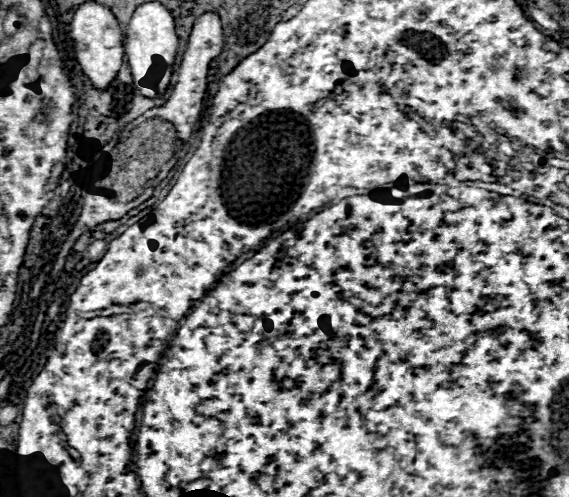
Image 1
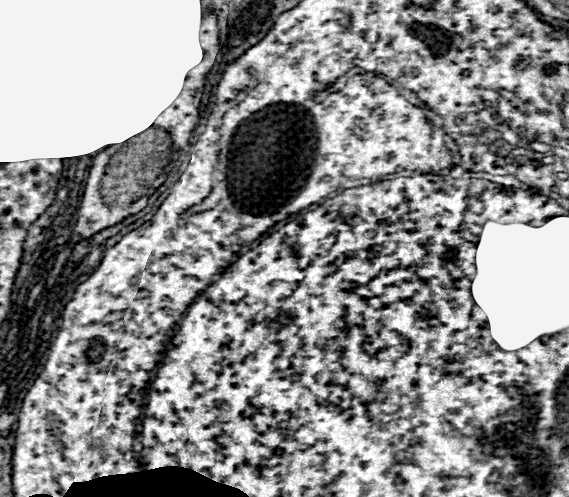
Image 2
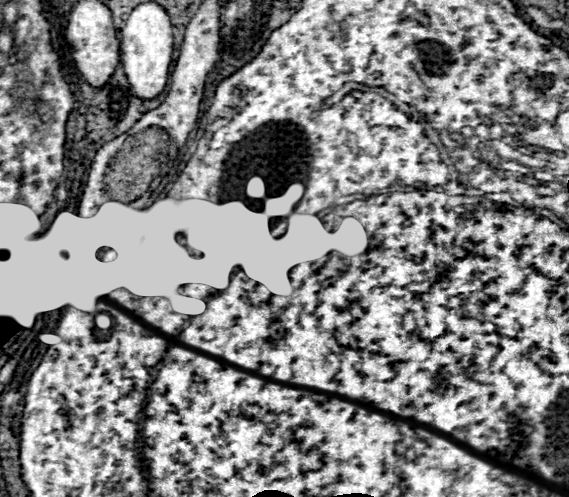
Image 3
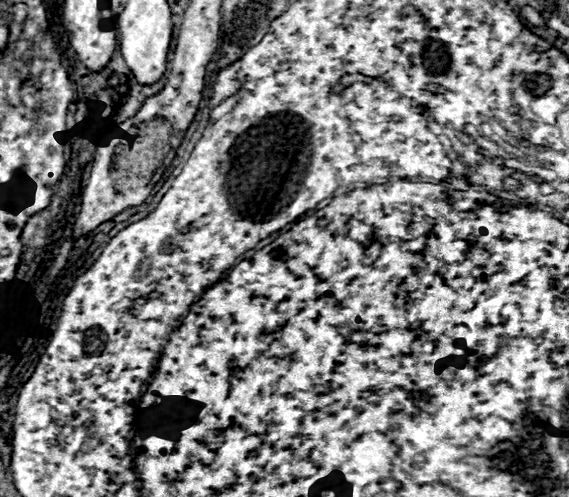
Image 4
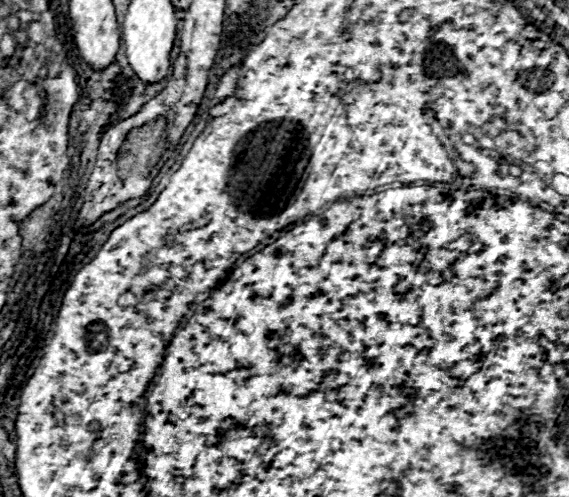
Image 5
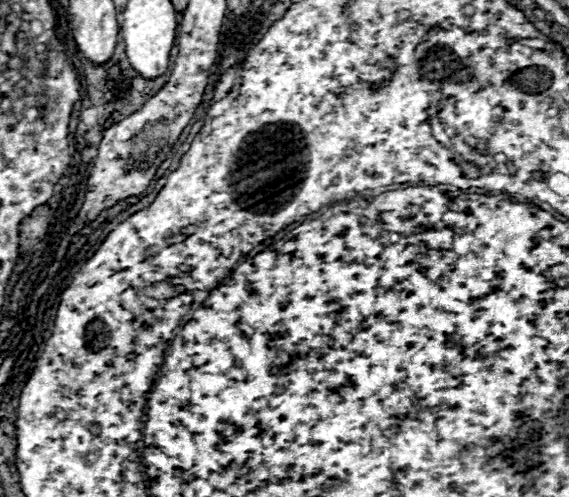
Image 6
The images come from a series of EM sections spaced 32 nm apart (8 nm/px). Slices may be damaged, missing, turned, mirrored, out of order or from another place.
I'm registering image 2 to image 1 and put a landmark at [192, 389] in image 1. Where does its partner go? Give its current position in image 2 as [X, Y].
[196, 379]

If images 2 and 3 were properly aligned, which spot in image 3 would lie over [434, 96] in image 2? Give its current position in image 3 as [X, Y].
[428, 110]

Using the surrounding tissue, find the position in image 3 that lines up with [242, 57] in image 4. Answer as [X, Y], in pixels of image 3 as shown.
[241, 68]

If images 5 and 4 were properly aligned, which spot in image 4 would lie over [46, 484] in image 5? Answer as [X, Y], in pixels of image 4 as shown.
[41, 482]

